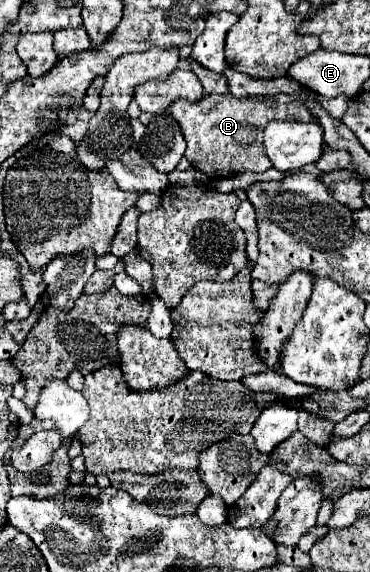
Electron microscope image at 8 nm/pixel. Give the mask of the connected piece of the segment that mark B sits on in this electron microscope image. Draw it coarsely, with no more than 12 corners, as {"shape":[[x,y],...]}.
{"shape":[[350,96],[178,98],[168,110],[184,156],[212,178],[272,168],[270,120],[318,122],[342,120]]}

